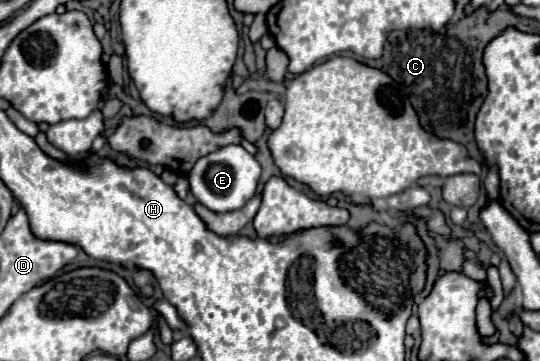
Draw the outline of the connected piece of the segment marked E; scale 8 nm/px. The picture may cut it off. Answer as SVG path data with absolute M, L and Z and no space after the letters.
M226 145L206 157L200 157L194 169L188 173L190 191L210 211L226 213L246 205L256 195L260 179L260 165L254 155L250 155L242 145Z

